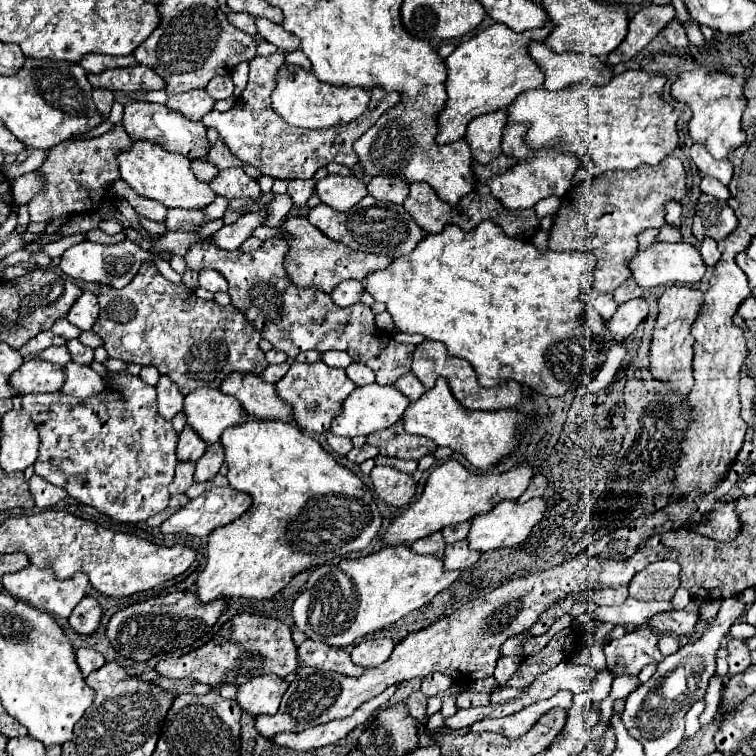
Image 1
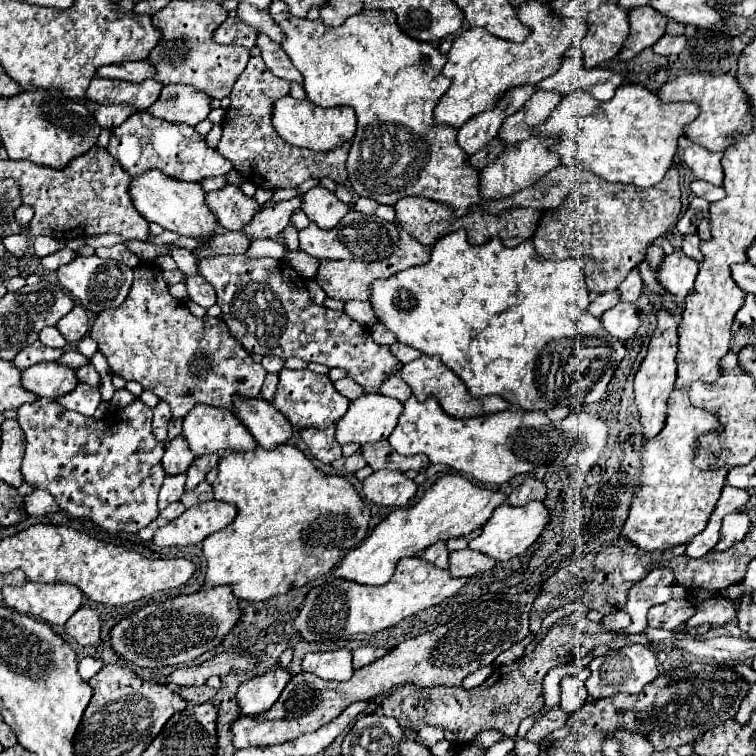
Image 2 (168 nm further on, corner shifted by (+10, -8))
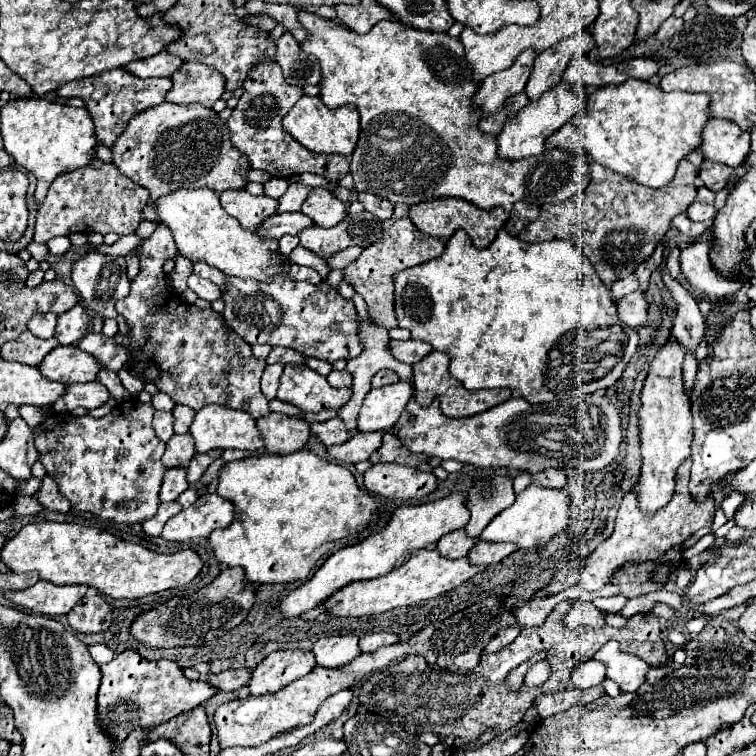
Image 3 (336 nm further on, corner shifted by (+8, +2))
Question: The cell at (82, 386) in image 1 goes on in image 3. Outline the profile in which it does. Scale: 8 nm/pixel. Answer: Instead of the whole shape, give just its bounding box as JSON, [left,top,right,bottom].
[52,382,110,412]

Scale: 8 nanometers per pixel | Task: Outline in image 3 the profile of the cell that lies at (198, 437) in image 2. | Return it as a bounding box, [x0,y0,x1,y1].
[190,404,264,452]

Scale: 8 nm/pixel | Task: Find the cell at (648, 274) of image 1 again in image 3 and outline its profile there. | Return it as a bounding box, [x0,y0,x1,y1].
[682,242,752,300]

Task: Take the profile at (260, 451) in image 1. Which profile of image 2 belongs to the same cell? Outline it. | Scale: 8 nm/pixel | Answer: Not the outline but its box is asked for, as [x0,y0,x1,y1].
[202,444,370,602]

